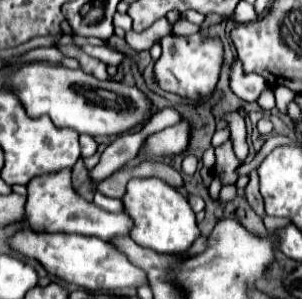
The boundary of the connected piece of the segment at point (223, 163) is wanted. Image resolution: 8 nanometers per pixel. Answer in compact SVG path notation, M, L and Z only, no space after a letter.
M228 139L220 147L216 147L216 167L214 167L214 173L220 173L224 183L236 183L236 171L234 169L238 165L240 165L240 161L234 155L232 139Z

